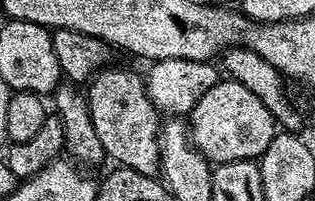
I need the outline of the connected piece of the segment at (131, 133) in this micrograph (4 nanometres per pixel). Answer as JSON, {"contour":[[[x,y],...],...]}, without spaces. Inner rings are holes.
{"contour":[[[107,67],[95,74],[84,96],[97,138],[103,144],[105,156],[124,169],[135,169],[157,178],[160,173],[160,114],[148,99],[145,80],[130,69]]]}

